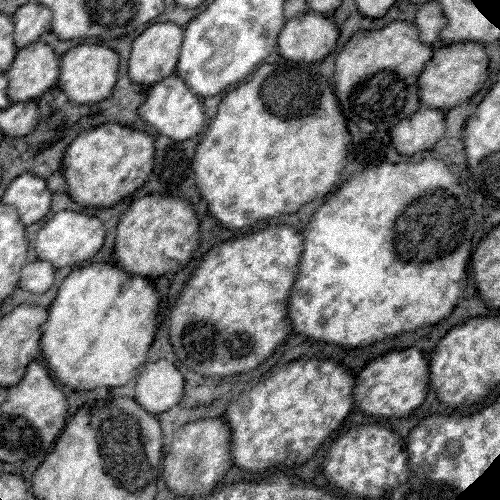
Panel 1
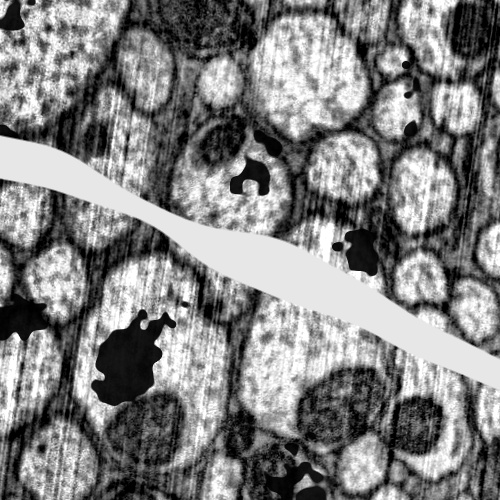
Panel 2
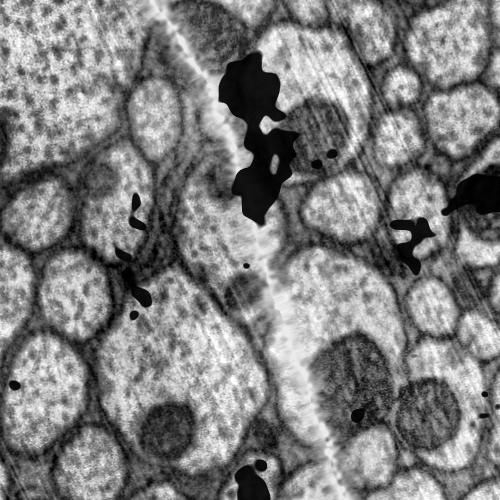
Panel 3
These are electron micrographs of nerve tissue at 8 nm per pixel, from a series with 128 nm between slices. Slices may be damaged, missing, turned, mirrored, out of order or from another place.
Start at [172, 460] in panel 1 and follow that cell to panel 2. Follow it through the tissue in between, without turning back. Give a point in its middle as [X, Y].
[147, 69]

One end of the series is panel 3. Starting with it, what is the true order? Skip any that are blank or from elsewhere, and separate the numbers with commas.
3, 2, 1

